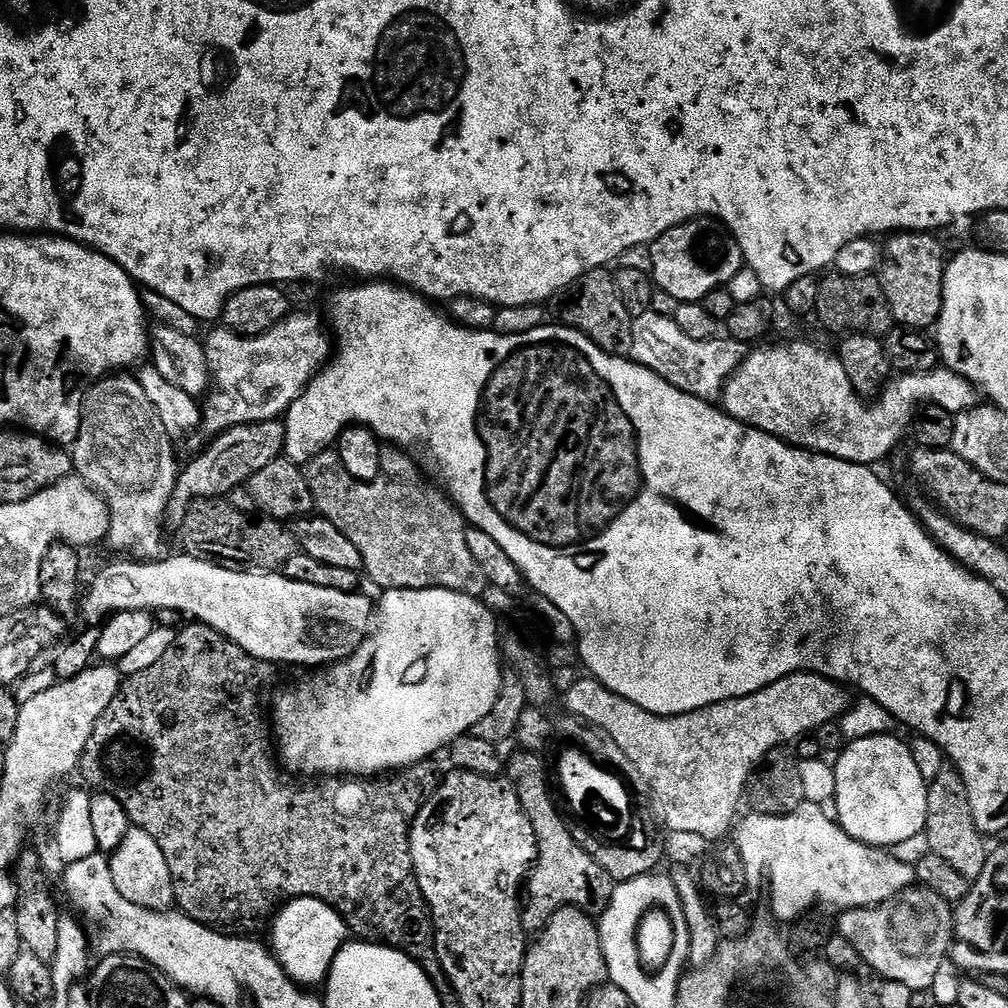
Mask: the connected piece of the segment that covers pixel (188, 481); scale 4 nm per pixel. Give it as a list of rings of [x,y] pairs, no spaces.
[[[283,419],[263,420],[257,424],[243,424],[234,426],[219,433],[216,440],[201,456],[190,461],[188,465],[179,469],[176,477],[176,489],[172,500],[168,504],[167,519],[179,526],[184,523],[184,515],[190,505],[196,500],[215,500],[227,497],[235,488],[247,485],[258,470],[262,470],[270,462],[281,459],[286,430]]]

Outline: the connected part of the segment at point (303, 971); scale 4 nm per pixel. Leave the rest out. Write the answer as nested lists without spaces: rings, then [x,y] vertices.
[[[303,896],[289,900],[275,913],[271,921],[270,947],[284,973],[298,986],[323,985],[328,979],[334,958],[349,939],[347,924],[326,902]]]

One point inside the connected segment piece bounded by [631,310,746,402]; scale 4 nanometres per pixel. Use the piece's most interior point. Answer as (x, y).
(701, 369)

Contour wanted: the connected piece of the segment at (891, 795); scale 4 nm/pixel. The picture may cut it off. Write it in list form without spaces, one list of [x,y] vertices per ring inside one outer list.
[[[889,734],[851,741],[834,760],[835,819],[850,838],[875,849],[888,850],[891,844],[904,844],[919,837],[927,826],[929,781],[922,778],[911,747],[898,737]]]

